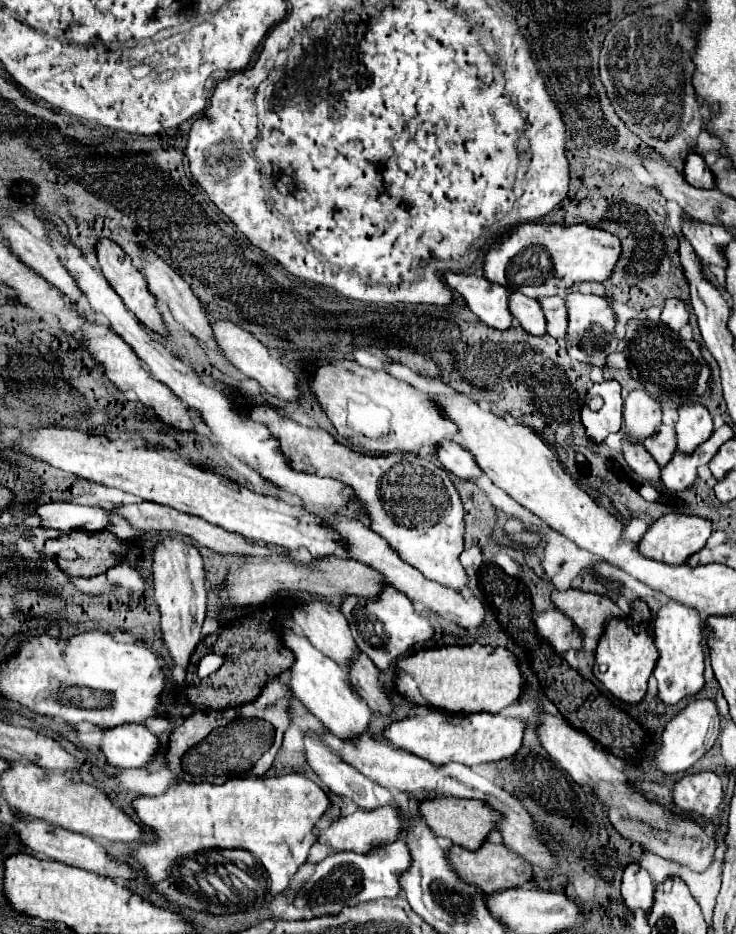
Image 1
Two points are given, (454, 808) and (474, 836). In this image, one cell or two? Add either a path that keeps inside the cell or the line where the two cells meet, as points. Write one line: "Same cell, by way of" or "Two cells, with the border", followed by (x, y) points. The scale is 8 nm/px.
Same cell, by way of (466, 822)

